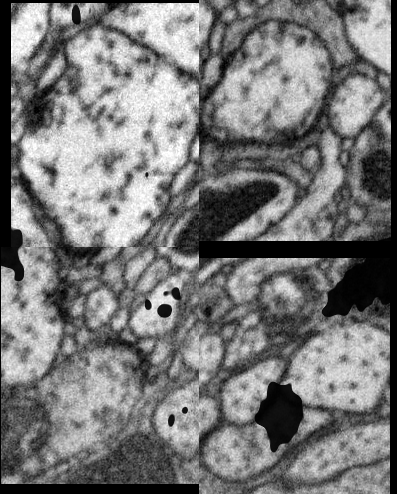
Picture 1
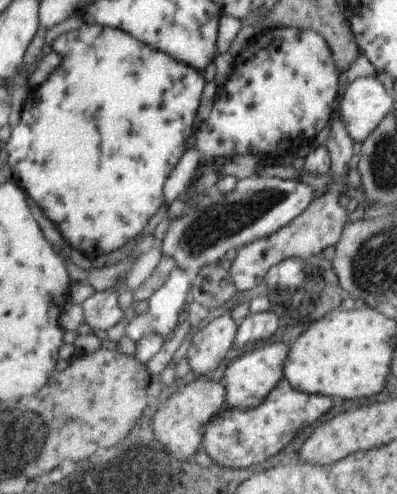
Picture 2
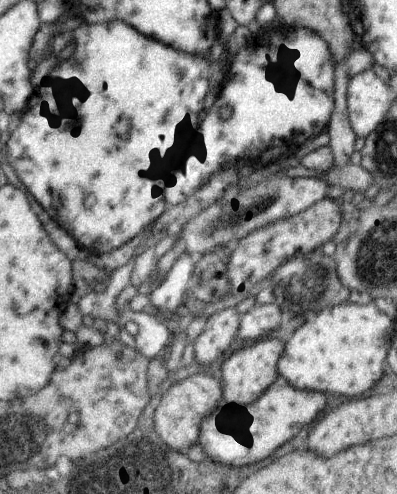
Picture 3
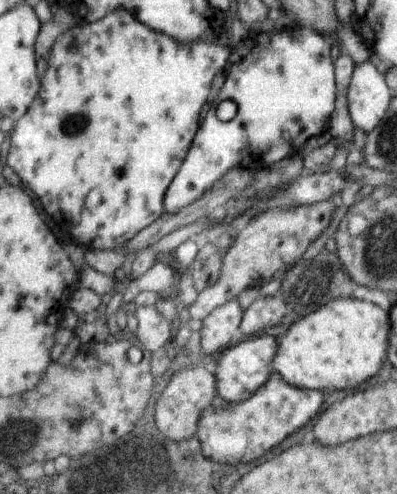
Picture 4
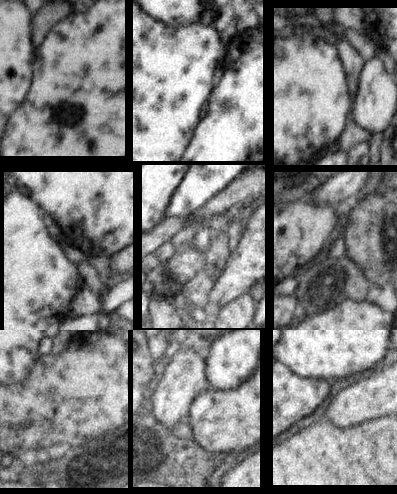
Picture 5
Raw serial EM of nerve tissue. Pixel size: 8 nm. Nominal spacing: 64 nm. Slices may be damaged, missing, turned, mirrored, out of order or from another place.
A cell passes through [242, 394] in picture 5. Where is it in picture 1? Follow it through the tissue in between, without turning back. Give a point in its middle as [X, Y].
[236, 453]

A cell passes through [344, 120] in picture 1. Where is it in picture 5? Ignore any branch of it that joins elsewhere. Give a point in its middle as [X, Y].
[375, 100]

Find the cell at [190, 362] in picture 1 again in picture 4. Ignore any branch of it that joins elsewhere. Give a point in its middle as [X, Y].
[221, 329]

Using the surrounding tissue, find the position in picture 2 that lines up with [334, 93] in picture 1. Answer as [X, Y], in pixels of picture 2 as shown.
[341, 100]

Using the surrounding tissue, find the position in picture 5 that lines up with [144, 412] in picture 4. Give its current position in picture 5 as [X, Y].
[138, 405]

